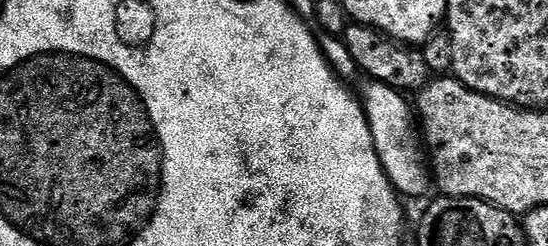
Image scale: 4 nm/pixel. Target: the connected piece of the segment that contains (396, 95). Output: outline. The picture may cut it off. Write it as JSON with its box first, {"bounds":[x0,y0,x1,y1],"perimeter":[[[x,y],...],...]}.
{"bounds":[319,34,434,197],"perimeter":[[[327,34],[319,37],[320,48],[328,59],[332,71],[345,82],[360,79],[354,84],[358,99],[364,106],[366,122],[370,126],[370,134],[374,138],[374,150],[382,162],[382,170],[388,176],[388,181],[401,197],[424,196],[433,191],[434,177],[422,139],[418,117],[410,103],[409,97],[398,88],[392,88],[386,82],[372,80],[362,75],[360,67],[354,62],[350,50],[346,50],[343,39]]]}

